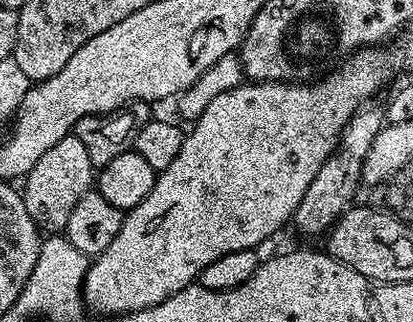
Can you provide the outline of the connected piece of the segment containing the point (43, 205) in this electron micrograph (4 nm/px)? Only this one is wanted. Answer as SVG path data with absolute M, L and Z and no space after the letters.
M70 133L60 144L52 144L40 160L36 160L36 168L28 172L20 186L24 200L24 208L28 208L28 216L37 224L42 232L62 232L68 224L68 216L72 216L72 208L95 185L96 168L84 149L84 144L73 133Z

